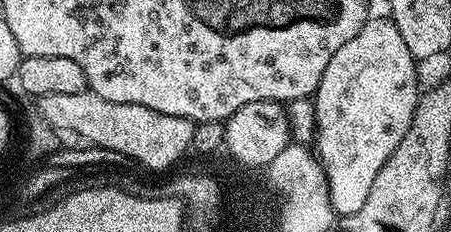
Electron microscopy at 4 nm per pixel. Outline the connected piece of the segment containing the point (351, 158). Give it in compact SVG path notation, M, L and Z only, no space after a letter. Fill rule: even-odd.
M388 16L370 17L363 29L331 56L331 64L327 64L327 72L323 72L323 80L313 98L317 117L315 153L325 170L329 202L338 215L348 216L363 208L367 192L371 192L371 184L375 184L375 176L379 176L379 168L387 164L407 132L419 97L417 66L411 52L407 52L403 36L399 36L399 28L395 28Z

